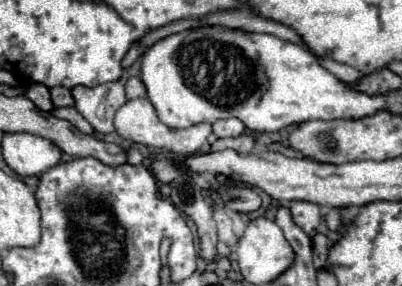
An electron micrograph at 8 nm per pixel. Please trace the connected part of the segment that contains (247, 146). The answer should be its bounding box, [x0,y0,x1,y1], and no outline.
[210,134,254,154]

